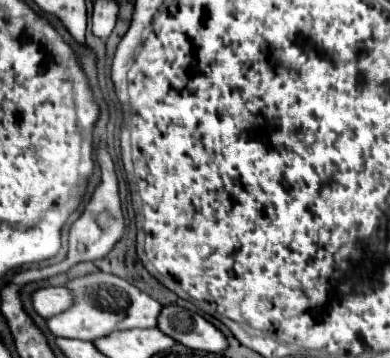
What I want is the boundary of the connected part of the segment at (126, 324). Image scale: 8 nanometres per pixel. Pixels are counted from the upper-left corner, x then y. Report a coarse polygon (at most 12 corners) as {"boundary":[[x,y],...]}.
{"boundary":[[114,274],[66,284],[54,336],[90,340],[156,328],[162,304]]}

